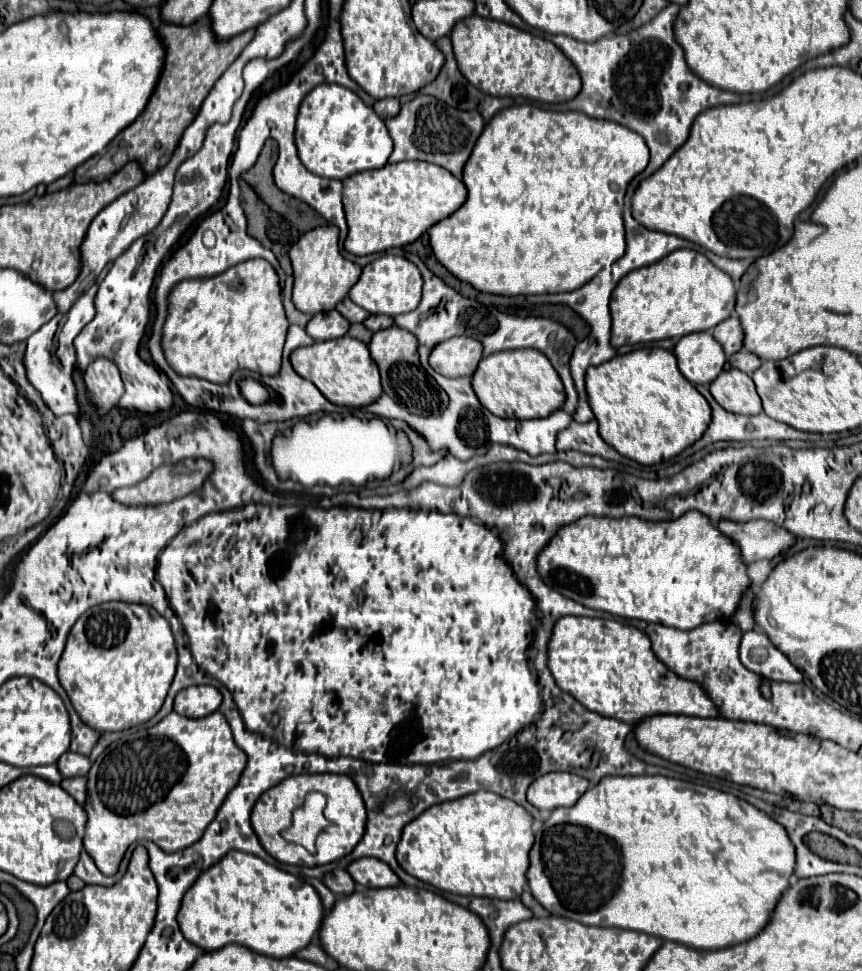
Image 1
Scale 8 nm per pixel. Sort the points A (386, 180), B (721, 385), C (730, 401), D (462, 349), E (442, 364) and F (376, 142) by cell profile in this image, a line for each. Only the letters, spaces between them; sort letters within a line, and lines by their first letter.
A
B C
D E
F

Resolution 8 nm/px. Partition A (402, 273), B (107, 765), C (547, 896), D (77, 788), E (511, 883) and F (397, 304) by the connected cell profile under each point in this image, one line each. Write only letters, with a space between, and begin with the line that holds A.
A F
B
C
D
E

